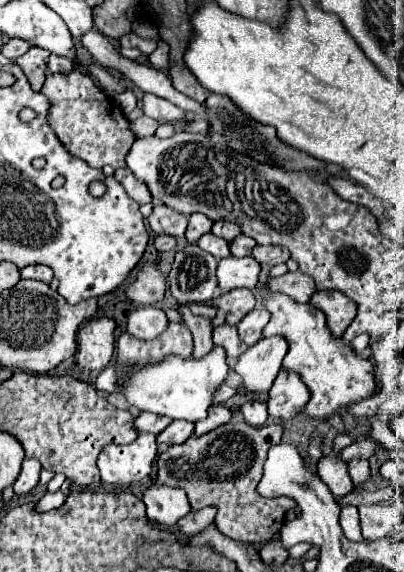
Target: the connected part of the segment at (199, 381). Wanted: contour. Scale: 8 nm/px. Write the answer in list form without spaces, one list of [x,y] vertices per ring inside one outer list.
[[[214,347],[208,355],[194,359],[190,357],[178,357],[178,355],[166,355],[162,361],[150,363],[150,365],[130,365],[124,373],[116,373],[114,365],[108,365],[96,379],[96,389],[108,391],[108,393],[122,393],[126,401],[140,411],[150,411],[156,415],[166,415],[172,419],[184,419],[184,421],[200,421],[208,415],[208,409],[212,407],[212,399],[220,383],[224,383],[224,377],[228,373],[226,363],[226,351],[222,347]]]

